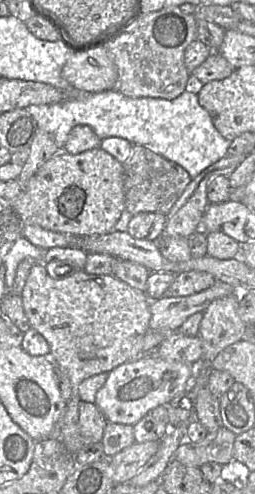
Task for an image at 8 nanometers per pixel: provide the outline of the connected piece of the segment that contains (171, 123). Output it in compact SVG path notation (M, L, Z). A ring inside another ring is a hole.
M117 90L78 92L78 97L74 99L30 105L26 109L36 120L38 128L54 136L60 150L64 150L71 129L85 124L90 126L101 140L120 137L132 145L148 148L182 166L192 179L226 156L232 141L224 138L215 128L210 114L200 105L198 95L188 91L172 100L128 97Z

